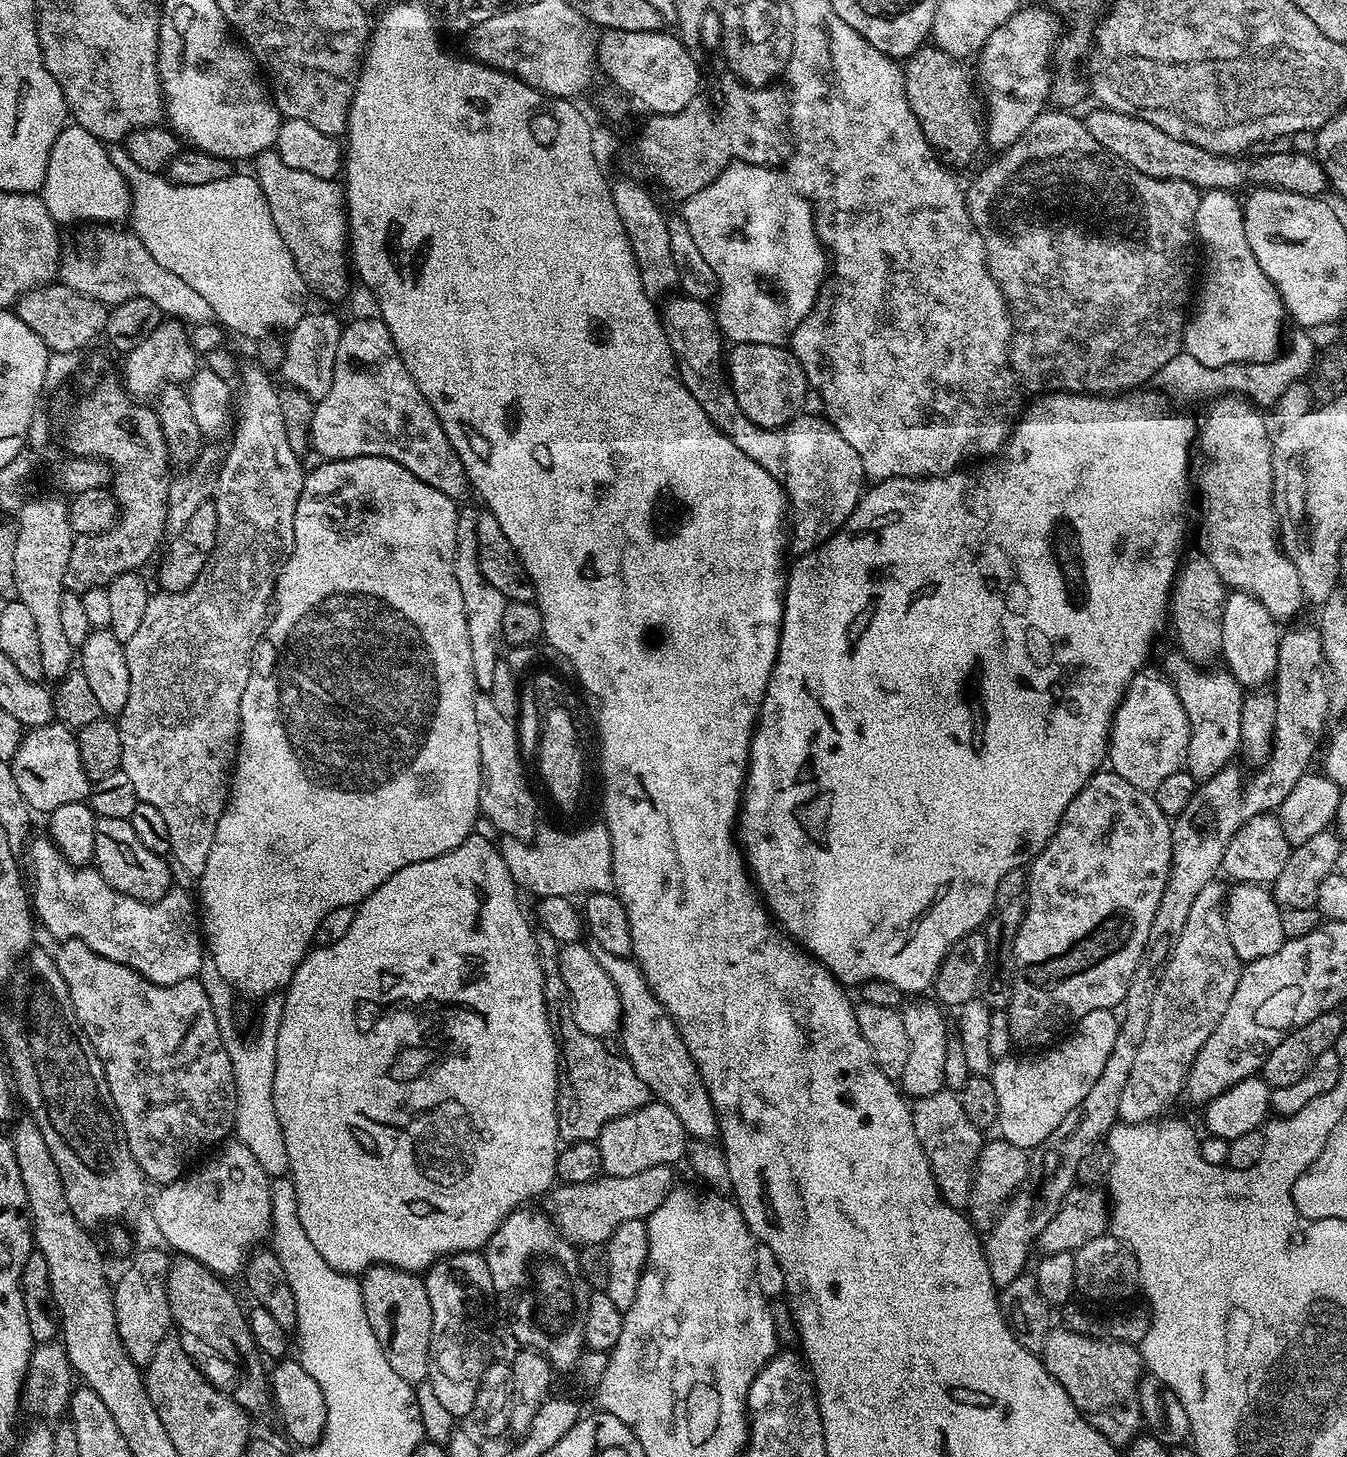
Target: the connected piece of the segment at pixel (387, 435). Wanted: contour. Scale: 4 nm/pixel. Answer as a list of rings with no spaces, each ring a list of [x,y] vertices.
[[[372,316],[352,320],[349,324],[347,321],[341,327],[330,394],[315,401],[314,418],[310,422],[311,451],[316,451],[324,460],[349,460],[359,456],[390,458],[426,482],[426,486],[434,486],[434,490],[442,490],[451,500],[459,501],[460,496],[470,492],[462,458],[458,458],[454,446],[450,446],[450,438],[446,438],[430,402],[426,402],[422,390],[418,390],[414,378],[410,378],[410,370],[406,370],[386,322]]]

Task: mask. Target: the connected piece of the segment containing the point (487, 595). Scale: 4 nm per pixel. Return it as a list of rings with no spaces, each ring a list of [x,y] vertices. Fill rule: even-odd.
[[[459,509],[456,517],[456,577],[458,587],[462,590],[462,602],[466,606],[466,630],[470,630],[470,662],[474,666],[476,687],[481,693],[487,694],[494,683],[494,666],[502,658],[505,647],[502,638],[502,610],[505,599],[482,574],[478,566],[478,538],[476,537],[477,509]]]

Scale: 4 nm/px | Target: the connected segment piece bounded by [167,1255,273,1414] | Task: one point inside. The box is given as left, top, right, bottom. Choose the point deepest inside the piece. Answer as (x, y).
(201, 1304)

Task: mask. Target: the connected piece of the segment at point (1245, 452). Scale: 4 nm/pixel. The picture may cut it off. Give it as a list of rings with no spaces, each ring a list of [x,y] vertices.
[[[1231,394],[1221,395],[1219,398],[1213,399],[1212,404],[1208,408],[1208,413],[1204,416],[1204,424],[1199,425],[1198,435],[1194,441],[1195,451],[1200,451],[1200,457],[1194,460],[1194,488],[1200,491],[1200,548],[1203,559],[1210,562],[1210,566],[1214,566],[1214,570],[1218,570],[1218,578],[1222,578],[1222,582],[1229,589],[1237,592],[1245,592],[1254,598],[1258,598],[1258,602],[1262,602],[1262,606],[1266,606],[1266,610],[1270,610],[1272,617],[1277,622],[1285,622],[1284,620],[1292,620],[1299,614],[1303,608],[1306,608],[1306,599],[1302,590],[1302,578],[1298,578],[1298,570],[1294,566],[1294,562],[1290,562],[1290,558],[1285,554],[1284,549],[1280,546],[1280,521],[1276,514],[1275,498],[1272,489],[1272,436],[1268,432],[1268,424],[1264,421],[1265,414],[1258,410],[1257,405],[1252,400],[1242,395]]]

